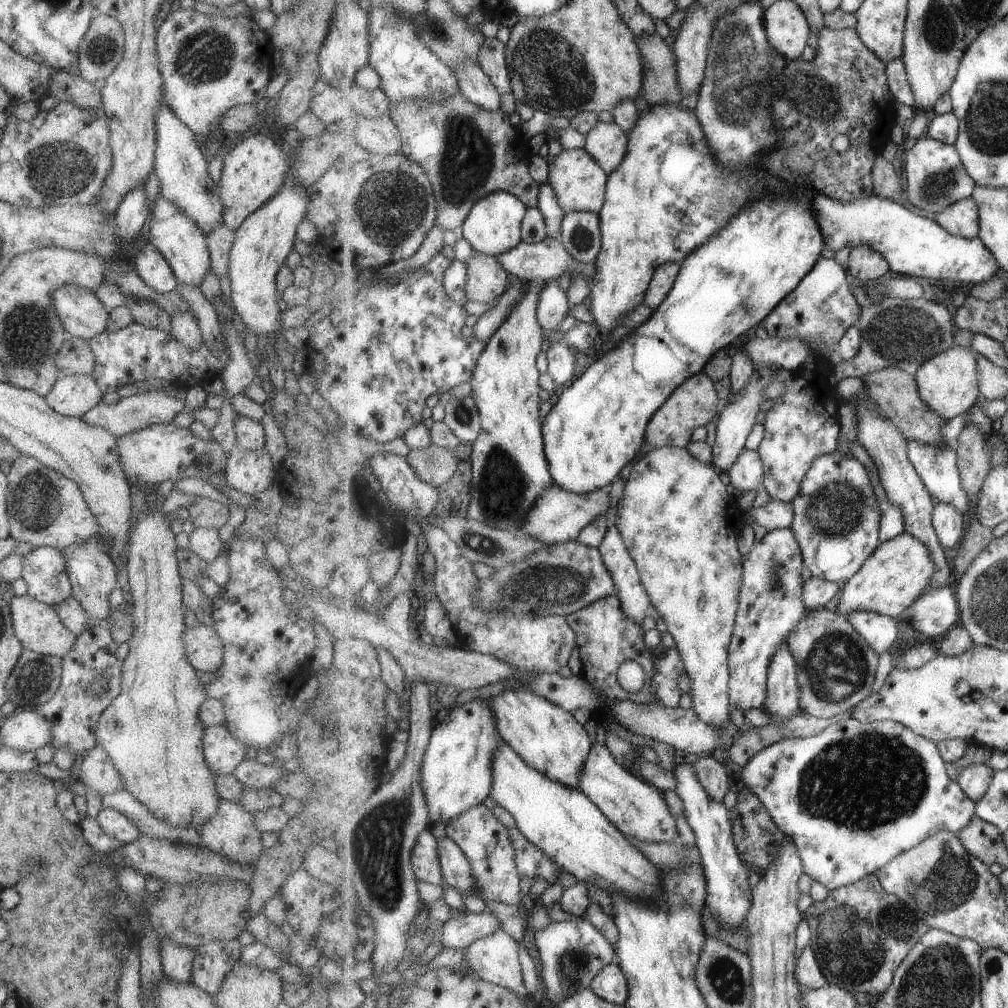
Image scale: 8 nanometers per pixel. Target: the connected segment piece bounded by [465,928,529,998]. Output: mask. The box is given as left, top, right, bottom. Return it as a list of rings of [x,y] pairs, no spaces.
[[[503,928],[479,938],[465,948],[465,959],[481,979],[513,990],[521,998],[529,995],[521,968],[521,944]]]

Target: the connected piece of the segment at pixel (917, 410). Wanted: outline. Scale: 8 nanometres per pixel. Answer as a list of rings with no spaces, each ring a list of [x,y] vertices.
[[[887,368],[875,374],[866,374],[862,377],[864,384],[867,385],[869,396],[881,406],[883,414],[886,414],[897,428],[907,437],[907,440],[919,440],[923,444],[935,444],[935,446],[955,445],[953,443],[943,442],[943,428],[947,426],[947,418],[937,414],[919,394],[917,386],[917,377],[911,376],[900,368]]]

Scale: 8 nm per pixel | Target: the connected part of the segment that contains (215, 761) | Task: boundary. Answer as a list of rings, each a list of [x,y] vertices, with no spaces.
[[[225,724],[204,727],[200,738],[205,764],[209,766],[213,776],[231,774],[246,753],[245,746],[237,742]]]

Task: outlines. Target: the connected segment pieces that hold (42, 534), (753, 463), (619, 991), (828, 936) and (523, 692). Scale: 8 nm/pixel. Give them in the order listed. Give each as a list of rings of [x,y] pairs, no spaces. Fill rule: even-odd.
[[[20,454],[10,462],[7,480],[7,522],[9,537],[33,547],[51,547],[61,550],[79,544],[89,536],[96,536],[99,526],[87,508],[75,482],[45,468],[35,458]]]
[[[745,449],[725,477],[732,488],[742,493],[764,486],[765,469],[759,451]]]
[[[619,962],[605,966],[591,982],[593,992],[606,1001],[623,1006],[629,998],[629,982]]]
[[[877,873],[855,884],[839,887],[829,892],[828,897],[831,896],[841,896],[845,900],[819,916],[819,934],[814,934],[811,943],[826,984],[852,993],[885,994],[891,988],[895,971],[931,930],[929,924],[902,900],[889,894]],[[887,910],[897,910],[897,914],[893,916]]]
[[[529,688],[506,690],[495,698],[485,700],[495,716],[495,724],[499,734],[515,750],[519,756],[531,764],[531,768],[547,774],[551,780],[557,780],[573,790],[581,790],[581,772],[585,770],[587,756],[593,748],[591,736],[585,726],[577,722],[572,712],[566,708],[531,692]]]

